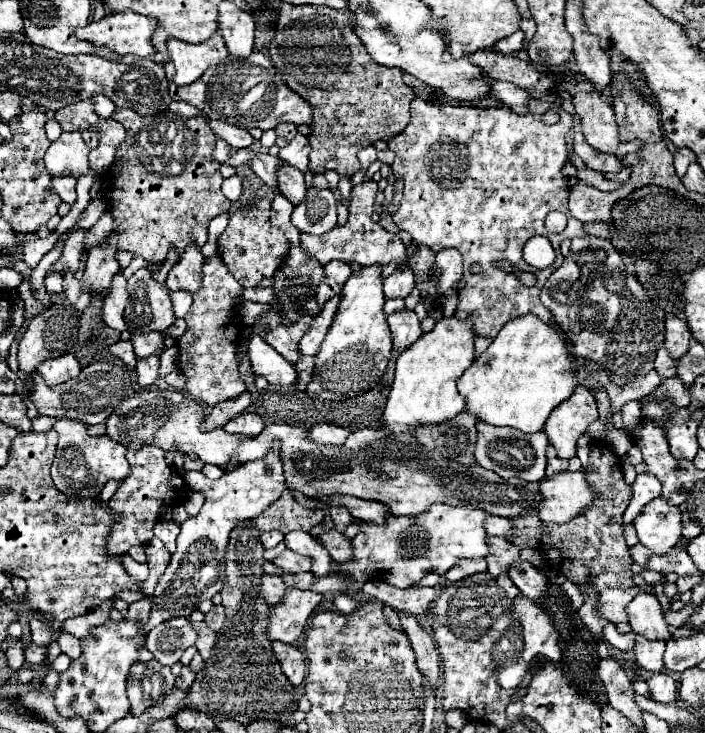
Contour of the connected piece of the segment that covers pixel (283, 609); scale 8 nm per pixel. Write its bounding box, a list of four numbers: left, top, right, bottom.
[269,588,323,644]

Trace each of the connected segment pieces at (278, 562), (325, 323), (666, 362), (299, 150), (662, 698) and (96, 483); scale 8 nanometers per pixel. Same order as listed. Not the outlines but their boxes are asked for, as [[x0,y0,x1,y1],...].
[[273,550,313,574],[301,296,341,354],[655,348,677,378],[279,132,311,172],[647,673,677,704],[51,418,131,498]]

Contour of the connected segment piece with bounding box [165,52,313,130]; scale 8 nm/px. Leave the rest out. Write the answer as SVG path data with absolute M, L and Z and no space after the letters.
M253 52L249 58L233 58L229 56L221 66L207 70L201 80L193 82L189 88L175 86L171 80L171 64L165 64L169 78L169 94L173 100L183 100L191 106L197 106L207 118L215 118L241 128L275 128L279 122L293 124L311 124L313 122L313 106L305 102L305 98L297 96L297 92L289 90L281 80L281 74L273 68L273 62L261 54Z

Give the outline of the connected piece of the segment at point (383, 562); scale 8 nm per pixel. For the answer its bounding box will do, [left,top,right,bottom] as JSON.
[337,504,489,588]

